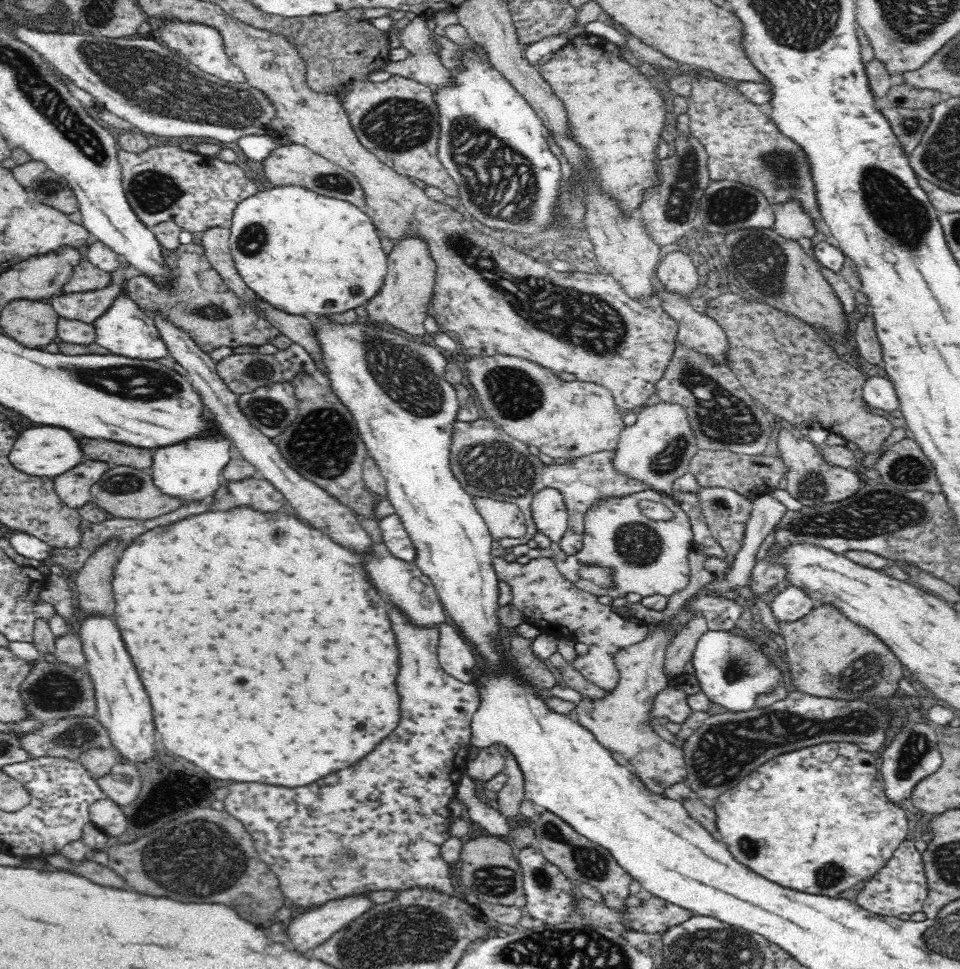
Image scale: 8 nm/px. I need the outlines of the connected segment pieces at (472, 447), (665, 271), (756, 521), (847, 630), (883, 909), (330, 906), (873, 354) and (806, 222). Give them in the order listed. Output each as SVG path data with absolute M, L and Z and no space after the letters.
M476 420L476 422L456 422L454 424L454 442L452 442L452 472L458 476L462 486L466 488L468 494L472 496L484 496L484 498L494 498L502 500L508 504L516 504L522 514L524 514L524 524L526 524L526 534L522 538L500 538L498 544L502 548L516 548L522 544L528 544L528 540L534 540L538 528L532 520L532 510L530 504L534 496L540 490L546 488L558 488L562 490L570 520L566 534L562 536L560 548L566 554L574 554L582 548L584 540L584 514L588 506L602 496L620 496L628 492L648 492L656 490L644 480L636 480L628 476L626 472L616 470L616 448L614 450L604 450L592 456L578 458L568 464L542 464L538 456L532 456L528 452L528 444L512 438L506 434L494 420Z
M674 250L664 254L658 266L658 278L666 284L668 290L676 290L686 298L694 288L698 288L698 274L696 274L696 256L690 256L684 250Z
M774 490L760 492L756 498L750 500L750 516L746 520L744 546L736 554L734 568L730 570L728 580L718 584L720 588L728 588L728 586L742 586L744 588L744 586L748 586L748 574L750 574L752 566L756 564L756 554L758 554L760 544L776 526L780 526L782 518L786 518L786 514L790 512L778 498L774 498L772 492Z
M820 606L794 624L782 626L778 622L778 626L782 628L782 636L786 642L784 658L790 674L790 684L794 686L796 692L814 698L840 698L848 702L856 698L872 698L872 696L888 698L896 694L898 682L902 678L902 664L898 662L898 658L890 654L890 650L878 638L874 638L874 634L850 624L834 608Z
M906 840L898 846L894 852L894 858L874 876L870 878L860 892L852 896L852 900L864 908L870 914L876 916L886 916L886 918L898 918L900 914L918 914L924 912L924 906L930 898L930 880L926 874L926 864L924 856L916 850L916 842Z
M346 894L334 900L328 900L326 904L322 904L318 910L312 910L308 914L300 914L294 920L288 922L288 934L290 940L298 946L298 950L308 950L308 948L318 948L320 944L326 944L326 940L330 940L336 932L344 930L348 924L352 924L354 920L358 920L360 916L364 916L366 912L370 912L374 906L378 906L378 902L370 896L370 894Z
M864 312L864 316L860 318L858 326L856 326L856 344L860 350L860 356L872 364L872 366L884 366L882 362L882 346L878 340L878 332L876 332L876 320L874 316L868 312Z
M794 202L778 208L774 206L772 232L786 242L798 242L800 238L812 238L816 234L810 218L804 212L800 212L800 208Z

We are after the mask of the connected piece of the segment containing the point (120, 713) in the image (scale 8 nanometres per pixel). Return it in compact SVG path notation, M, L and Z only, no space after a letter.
M84 612L78 628L78 640L82 644L82 654L86 658L86 672L90 676L94 700L98 706L98 720L110 730L112 742L124 758L132 762L146 762L150 756L156 754L156 728L152 724L150 700L144 692L140 676L136 674L136 666L130 658L130 652L126 650L116 620L110 618L110 614Z

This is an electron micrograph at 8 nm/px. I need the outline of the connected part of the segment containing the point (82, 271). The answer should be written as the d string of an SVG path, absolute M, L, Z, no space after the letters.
M84 258L76 268L70 278L70 282L64 286L64 294L88 294L88 292L98 292L104 288L110 288L114 282L114 276L98 270L88 258Z

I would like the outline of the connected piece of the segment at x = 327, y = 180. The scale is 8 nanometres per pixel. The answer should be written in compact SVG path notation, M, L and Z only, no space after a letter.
M288 144L288 146L280 146L278 150L274 150L274 154L270 154L264 162L264 170L266 170L266 176L272 184L276 186L284 186L284 184L302 184L314 192L320 192L324 196L330 196L330 198L340 198L340 200L346 200L346 202L352 202L360 208L366 206L366 192L364 192L364 186L360 184L360 180L336 166L334 162L330 162L328 158L324 158L322 154L310 150L308 146L300 146L300 144Z

